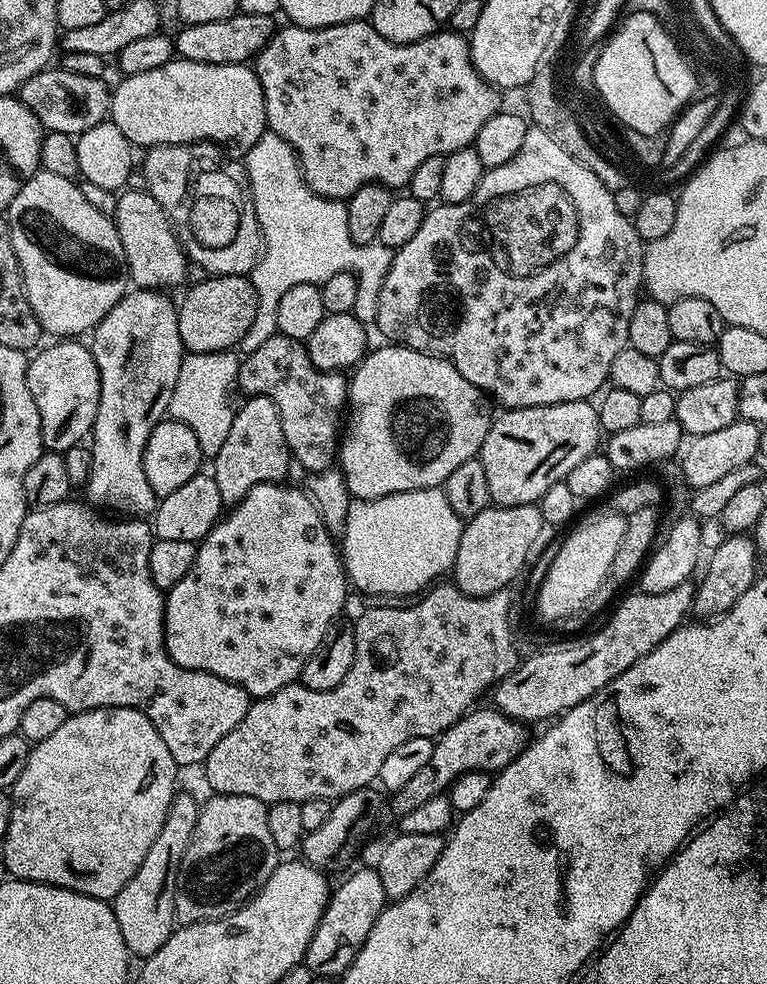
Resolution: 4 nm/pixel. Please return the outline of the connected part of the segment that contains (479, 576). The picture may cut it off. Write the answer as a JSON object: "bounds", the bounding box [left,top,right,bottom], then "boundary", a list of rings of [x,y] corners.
{"bounds":[450,504,546,596],"boundary":[[[511,504],[505,508],[489,506],[474,518],[466,521],[462,530],[462,538],[458,542],[456,561],[450,569],[451,579],[457,588],[461,588],[467,596],[488,596],[491,592],[501,592],[507,589],[508,583],[519,574],[540,536],[540,531],[545,531],[546,525],[539,507],[536,504]]]}

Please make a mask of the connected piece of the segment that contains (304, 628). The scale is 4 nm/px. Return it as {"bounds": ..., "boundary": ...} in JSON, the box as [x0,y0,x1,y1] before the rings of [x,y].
{"bounds":[164,482,350,698],"boundary":[[[288,482],[255,484],[237,504],[231,505],[227,515],[217,520],[215,526],[199,541],[194,566],[190,566],[182,582],[167,589],[164,598],[164,648],[172,661],[186,670],[202,670],[206,674],[214,674],[223,680],[241,684],[252,698],[269,696],[282,690],[282,686],[299,681],[302,666],[306,666],[308,659],[318,650],[329,628],[341,619],[340,612],[345,611],[344,603],[350,591],[350,581],[344,570],[344,561],[338,551],[337,541],[336,544],[332,541],[335,540],[333,533],[329,532],[322,522],[307,491],[303,487],[291,488],[290,485]]]}

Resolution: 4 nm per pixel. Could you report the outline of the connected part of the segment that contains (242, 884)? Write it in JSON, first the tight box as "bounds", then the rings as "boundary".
{"bounds":[176,795,281,924],"boundary":[[[209,795],[208,801],[200,804],[198,822],[192,831],[186,854],[182,854],[180,867],[176,869],[176,924],[197,924],[203,920],[216,920],[229,910],[248,903],[266,878],[281,863],[281,853],[274,846],[274,837],[270,835],[270,826],[266,822],[268,805],[258,798],[245,796]]]}

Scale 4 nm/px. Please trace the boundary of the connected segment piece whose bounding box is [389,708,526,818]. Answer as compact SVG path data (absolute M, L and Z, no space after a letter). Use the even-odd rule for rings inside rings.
M496 708L478 709L469 711L463 719L441 733L434 742L435 748L430 754L429 761L414 774L413 778L410 778L409 782L406 782L406 785L391 793L389 800L393 817L405 816L415 807L422 806L423 802L428 802L430 798L445 793L461 774L468 771L497 772L524 751L526 728L523 723L505 716Z

